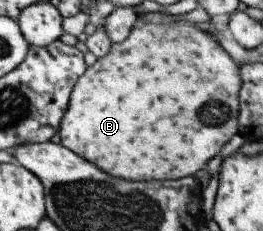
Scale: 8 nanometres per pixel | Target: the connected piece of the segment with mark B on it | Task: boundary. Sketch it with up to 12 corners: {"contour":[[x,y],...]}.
{"contour":[[138,19],[61,143],[124,180],[193,176],[237,132],[238,66]]}

